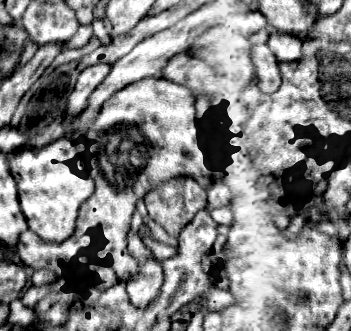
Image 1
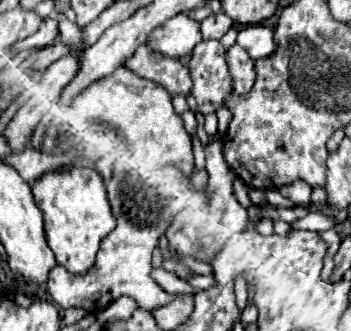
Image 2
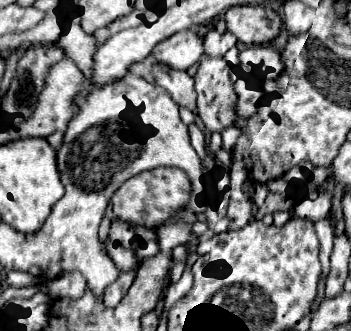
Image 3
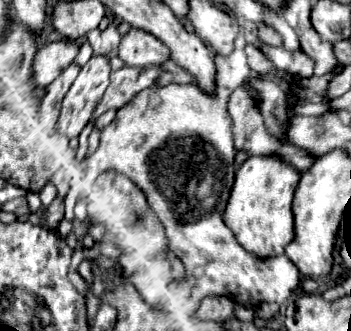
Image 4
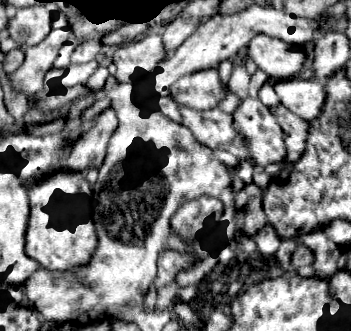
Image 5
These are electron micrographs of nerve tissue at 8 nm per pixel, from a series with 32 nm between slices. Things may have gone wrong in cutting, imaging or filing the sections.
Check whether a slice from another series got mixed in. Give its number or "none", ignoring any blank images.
none

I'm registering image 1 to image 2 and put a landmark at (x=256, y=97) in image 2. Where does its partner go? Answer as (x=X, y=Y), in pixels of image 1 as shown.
(x=284, y=100)

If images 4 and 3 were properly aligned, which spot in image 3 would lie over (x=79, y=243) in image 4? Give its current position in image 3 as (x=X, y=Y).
(x=188, y=252)

